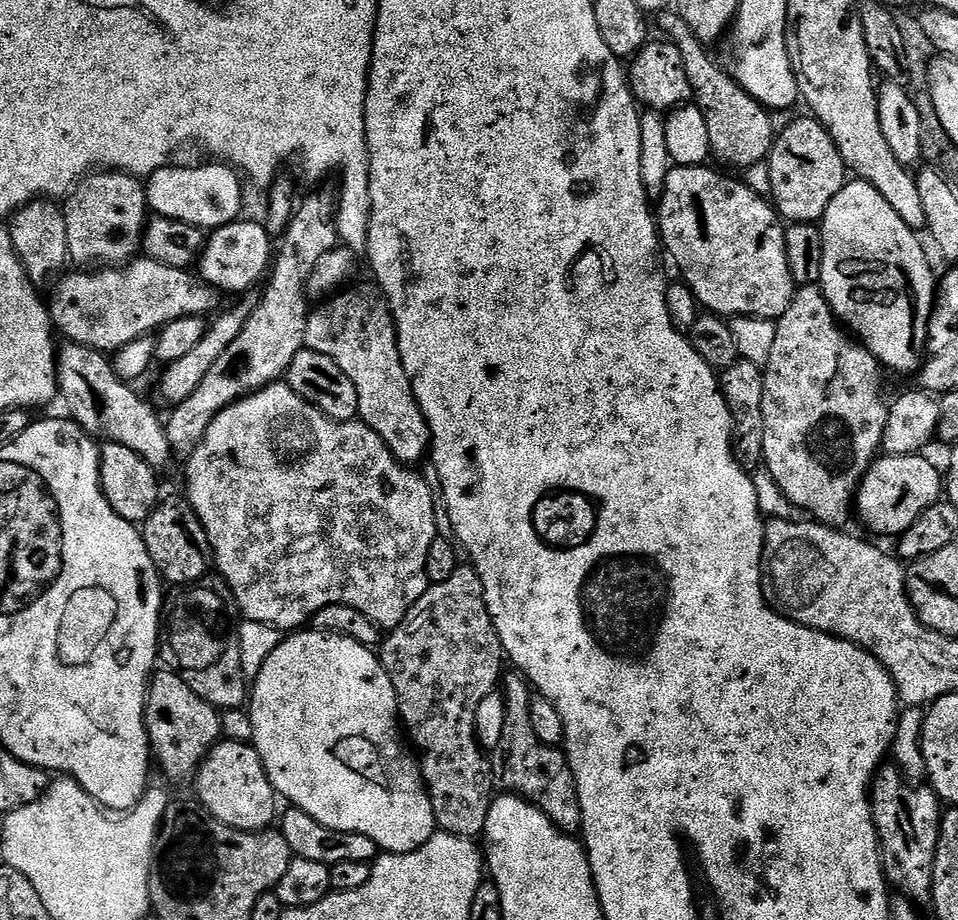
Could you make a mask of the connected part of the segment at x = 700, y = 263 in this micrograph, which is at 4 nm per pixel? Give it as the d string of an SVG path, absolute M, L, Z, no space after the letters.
M673 166L668 172L666 186L658 201L658 235L662 241L665 253L672 255L674 263L680 267L683 283L694 294L694 298L700 303L701 309L707 310L711 315L721 318L735 318L738 316L753 316L759 320L779 320L786 310L790 310L790 302L796 297L797 285L790 274L790 262L786 258L786 238L784 237L785 225L782 217L775 207L765 197L759 196L753 188L748 187L743 179L731 180L720 172L715 172L712 166L686 166L685 168Z

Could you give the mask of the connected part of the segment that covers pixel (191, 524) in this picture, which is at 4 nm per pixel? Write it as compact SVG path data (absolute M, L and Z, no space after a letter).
M183 495L161 499L142 525L142 535L154 566L169 585L196 584L209 575L212 547L192 503Z

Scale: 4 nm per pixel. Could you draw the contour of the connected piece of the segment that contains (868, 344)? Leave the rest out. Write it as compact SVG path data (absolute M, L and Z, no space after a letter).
M859 178L853 181L853 184L852 181L845 183L834 202L830 202L819 225L824 249L818 286L823 290L837 321L855 333L859 343L870 354L874 354L878 363L904 376L911 372L913 375L919 373L920 365L924 363L924 347L928 345L928 319L932 317L934 301L938 295L938 280L932 277L932 264L914 229L906 226L902 218L898 218L894 206L890 206L890 202L878 194L875 186Z

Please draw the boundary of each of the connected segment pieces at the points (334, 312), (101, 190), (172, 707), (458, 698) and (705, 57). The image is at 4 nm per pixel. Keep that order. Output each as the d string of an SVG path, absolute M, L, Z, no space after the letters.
M375 283L351 288L317 303L320 305L309 311L304 347L338 362L346 378L354 382L354 390L358 390L359 419L380 435L401 464L419 465L419 460L430 452L428 423L402 366L392 311Z
M96 170L84 177L63 201L68 255L80 266L123 266L139 257L144 225L150 219L145 185L129 172Z
M157 671L148 685L148 697L144 703L144 725L148 731L148 742L151 755L160 763L160 768L172 780L191 781L200 763L208 757L208 752L222 739L221 713L210 702L198 698L190 686L182 682L179 671L172 672Z
M471 566L458 567L454 570L454 574L450 574L450 578L446 578L446 582L438 582L427 588L422 594L422 598L418 598L418 602L408 611L402 623L387 633L386 639L379 645L378 655L380 665L386 670L390 682L394 686L398 716L406 729L407 739L409 741L412 739L416 743L417 749L415 748L415 751L418 753L420 772L424 776L424 784L428 788L428 797L432 799L437 829L455 836L479 837L486 826L486 814L490 814L490 806L494 799L494 791L492 792L494 781L489 757L486 755L485 749L481 748L480 743L476 740L474 714L478 714L478 705L482 703L482 698L486 698L486 694L497 691L502 680L502 673L505 671L505 669L503 670L504 664L506 668L506 657L502 642L498 638L498 630L490 618L490 610L484 601L484 587L476 569Z
M664 9L655 13L654 24L660 28L679 53L682 54L682 64L685 67L686 78L689 79L693 103L702 110L706 126L709 127L712 156L715 159L747 170L756 164L763 163L772 150L776 137L771 113L764 109L752 96L747 95L731 75L724 71L710 58L707 47L686 25L675 9Z

